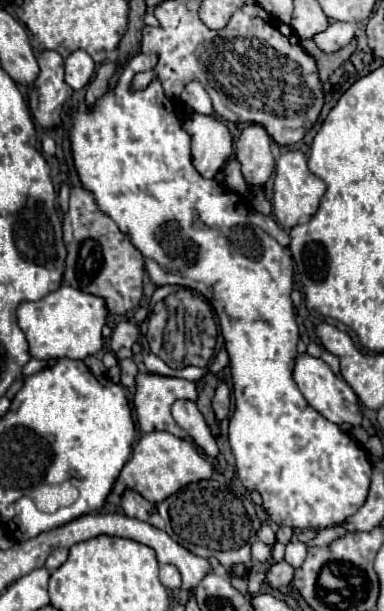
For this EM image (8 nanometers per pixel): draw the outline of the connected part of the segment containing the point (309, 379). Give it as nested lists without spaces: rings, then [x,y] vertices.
[[[298,353],[294,359],[294,369],[292,369],[292,377],[298,385],[298,389],[302,391],[302,395],[306,397],[306,401],[318,411],[322,413],[328,421],[342,425],[342,423],[350,423],[354,427],[358,427],[362,423],[362,413],[360,413],[360,405],[358,405],[358,397],[352,391],[352,387],[338,375],[332,373],[332,369],[328,367],[328,363],[324,363],[318,357],[312,357],[308,353]]]

